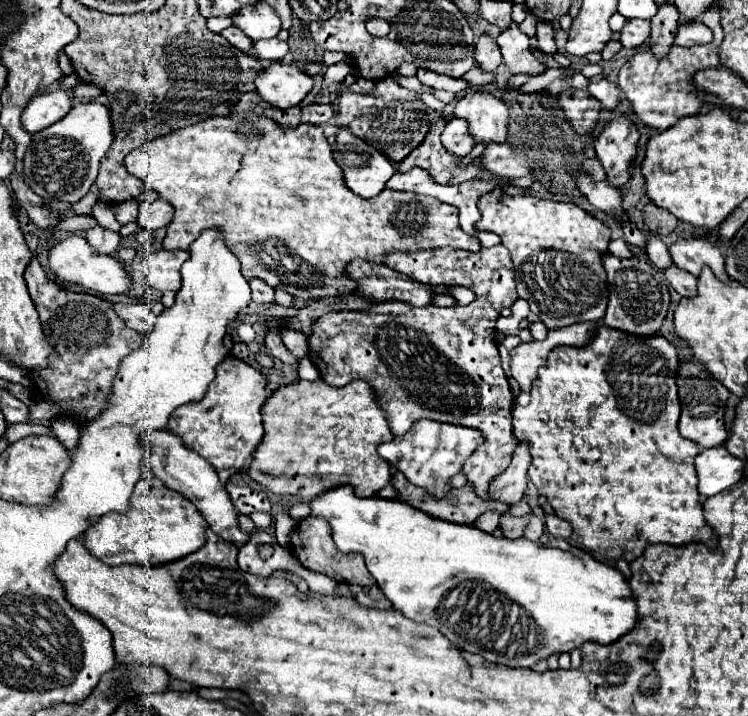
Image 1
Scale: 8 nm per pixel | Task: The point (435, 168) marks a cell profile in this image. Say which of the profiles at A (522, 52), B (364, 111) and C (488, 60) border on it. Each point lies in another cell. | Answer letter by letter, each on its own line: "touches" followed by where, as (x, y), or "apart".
A: apart
B: touches (416, 146)
C: apart

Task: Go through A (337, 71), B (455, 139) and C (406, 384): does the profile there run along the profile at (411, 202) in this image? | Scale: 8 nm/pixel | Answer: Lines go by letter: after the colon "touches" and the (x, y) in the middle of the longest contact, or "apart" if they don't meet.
A: apart
B: apart
C: touches (429, 249)

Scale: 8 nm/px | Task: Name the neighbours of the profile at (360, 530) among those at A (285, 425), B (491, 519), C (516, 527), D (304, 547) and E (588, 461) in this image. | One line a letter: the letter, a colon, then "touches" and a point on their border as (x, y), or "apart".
A: touches (343, 485)
B: touches (481, 529)
C: touches (512, 538)
D: touches (346, 552)
E: touches (594, 556)

